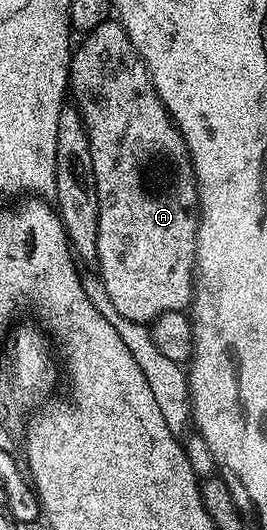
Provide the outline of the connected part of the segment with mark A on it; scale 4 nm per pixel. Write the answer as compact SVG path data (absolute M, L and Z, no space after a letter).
M109 20L98 24L98 28L87 31L83 35L84 43L77 45L72 50L72 63L68 69L68 84L70 87L71 101L79 108L84 116L84 127L88 130L90 140L90 156L94 160L94 176L98 188L98 256L96 262L100 266L98 281L104 286L106 296L110 296L110 304L114 304L114 312L131 322L150 324L158 316L175 310L187 311L192 304L192 291L194 289L194 275L196 272L196 237L200 223L200 189L196 187L196 173L192 167L192 157L184 143L180 130L169 116L168 109L162 104L158 92L148 75L146 64L142 56L130 44L130 36L122 28L122 24Z

